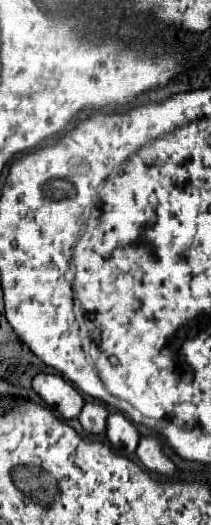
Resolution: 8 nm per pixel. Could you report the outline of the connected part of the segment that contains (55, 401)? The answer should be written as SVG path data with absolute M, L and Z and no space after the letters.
M38 373L32 381L32 389L64 419L78 417L78 413L82 411L82 395L60 375Z

